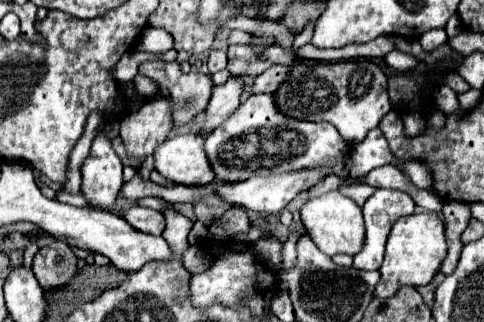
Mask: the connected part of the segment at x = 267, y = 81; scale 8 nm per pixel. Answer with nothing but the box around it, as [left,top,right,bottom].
[253,66,291,94]

